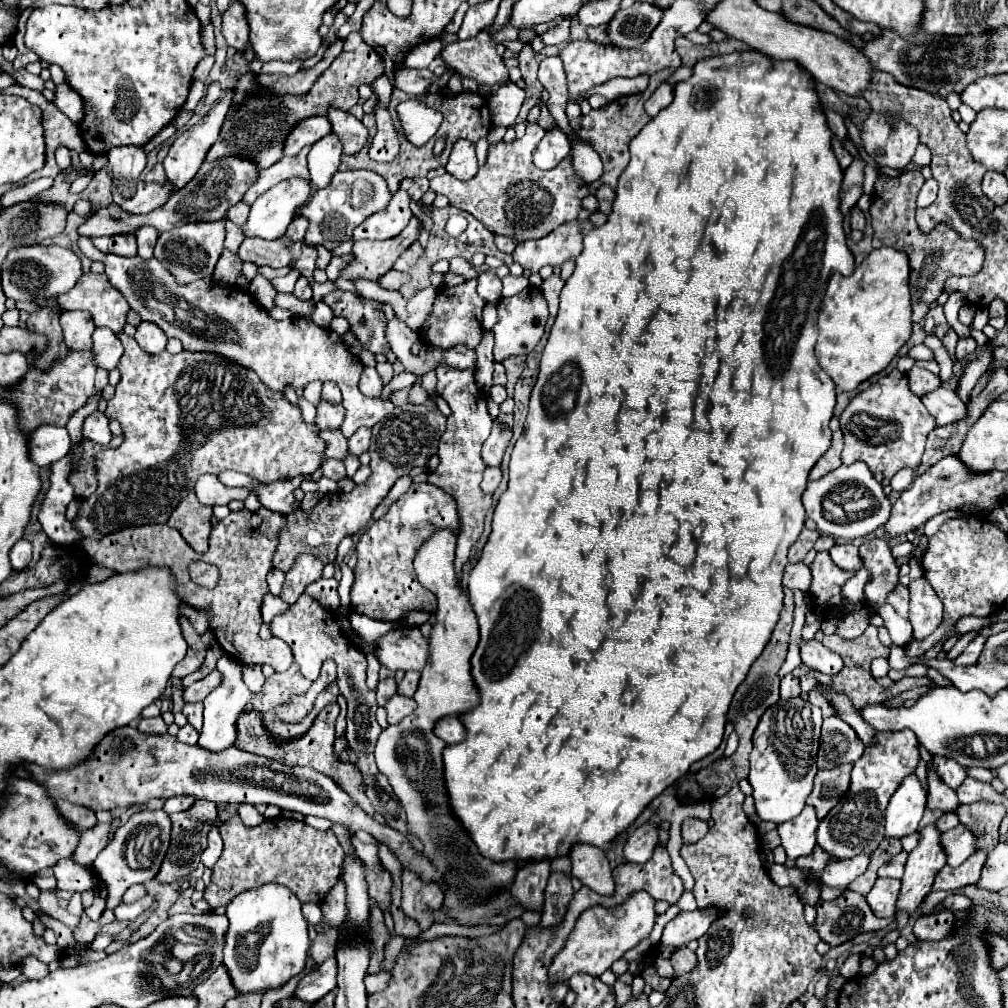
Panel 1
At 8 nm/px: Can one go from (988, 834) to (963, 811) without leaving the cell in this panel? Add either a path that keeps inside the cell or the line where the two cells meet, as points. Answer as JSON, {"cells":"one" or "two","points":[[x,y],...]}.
{"cells":"one","points":[[989,825],[971,821]]}

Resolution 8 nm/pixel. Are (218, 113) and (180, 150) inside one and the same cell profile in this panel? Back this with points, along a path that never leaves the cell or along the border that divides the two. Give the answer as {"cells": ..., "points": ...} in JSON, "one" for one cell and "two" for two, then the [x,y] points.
{"cells":"one","points":[[204,140]]}

